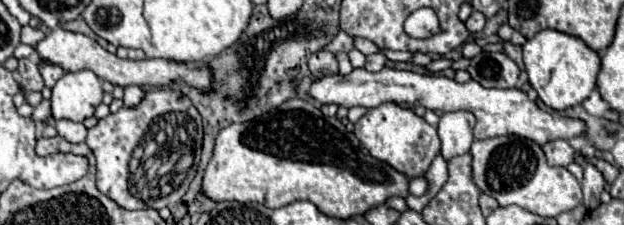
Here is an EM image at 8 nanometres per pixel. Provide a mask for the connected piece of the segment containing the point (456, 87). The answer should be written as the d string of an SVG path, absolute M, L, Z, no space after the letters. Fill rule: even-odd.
M365 68L353 70L349 76L325 76L317 82L311 84L309 94L321 102L321 104L337 104L337 106L365 106L365 108L375 108L385 102L393 102L401 108L415 108L415 106L425 106L433 112L453 112L453 110L467 110L477 118L475 124L475 140L485 140L485 138L495 138L495 136L521 136L527 140L533 140L537 144L545 144L557 138L569 140L575 136L581 136L585 132L585 124L581 120L573 118L563 118L563 116L551 116L549 112L541 110L535 102L527 100L527 94L521 92L519 88L511 90L489 90L483 88L481 84L469 80L465 84L457 84L451 78L445 76L427 76L427 74L411 74L403 70L393 70L393 68L383 68L381 72L367 72Z

